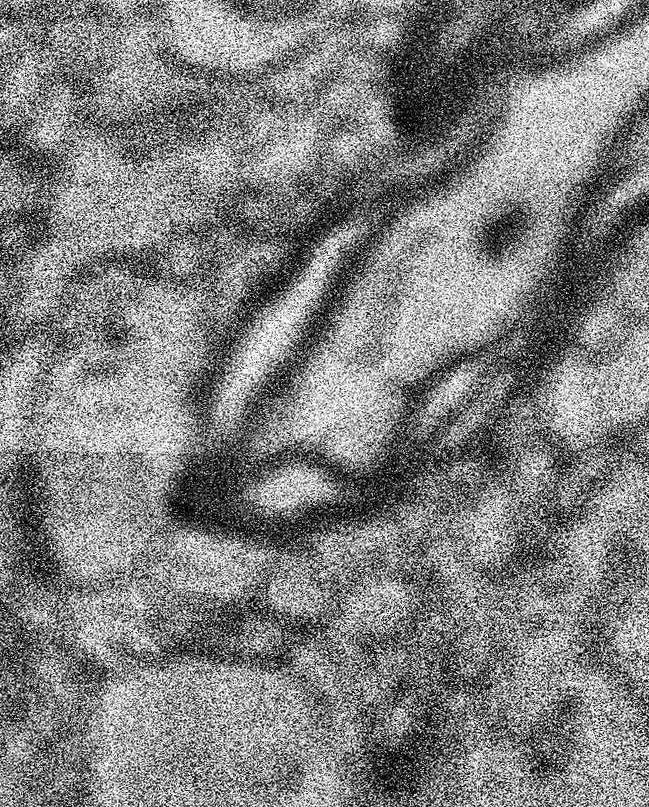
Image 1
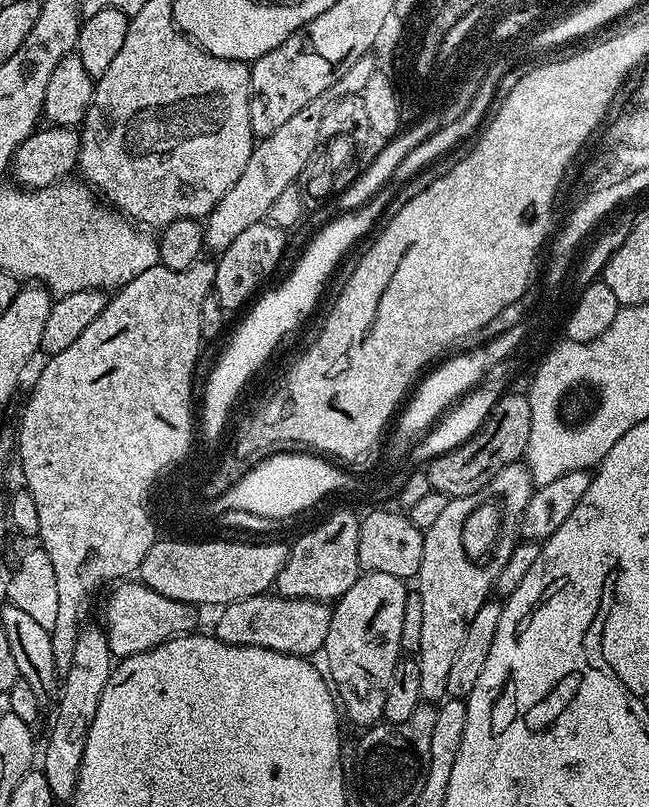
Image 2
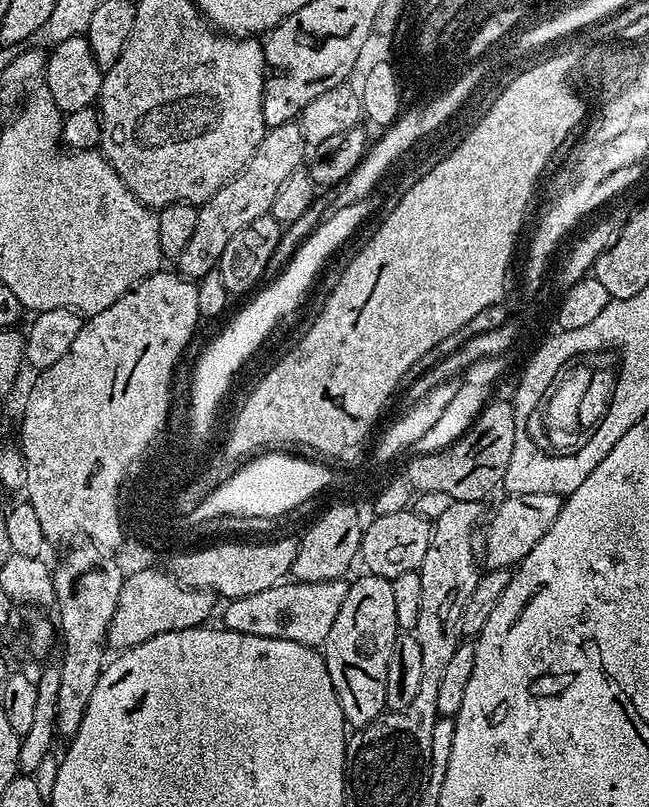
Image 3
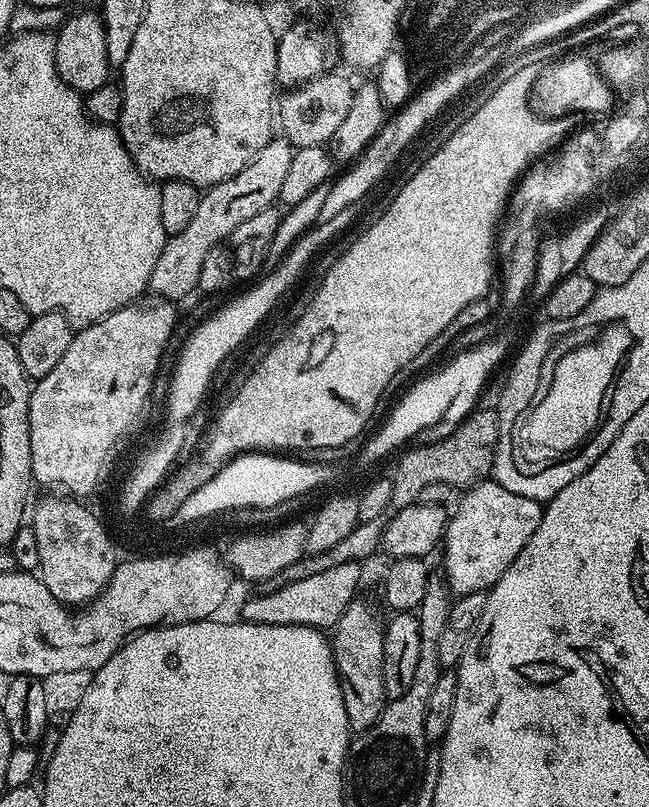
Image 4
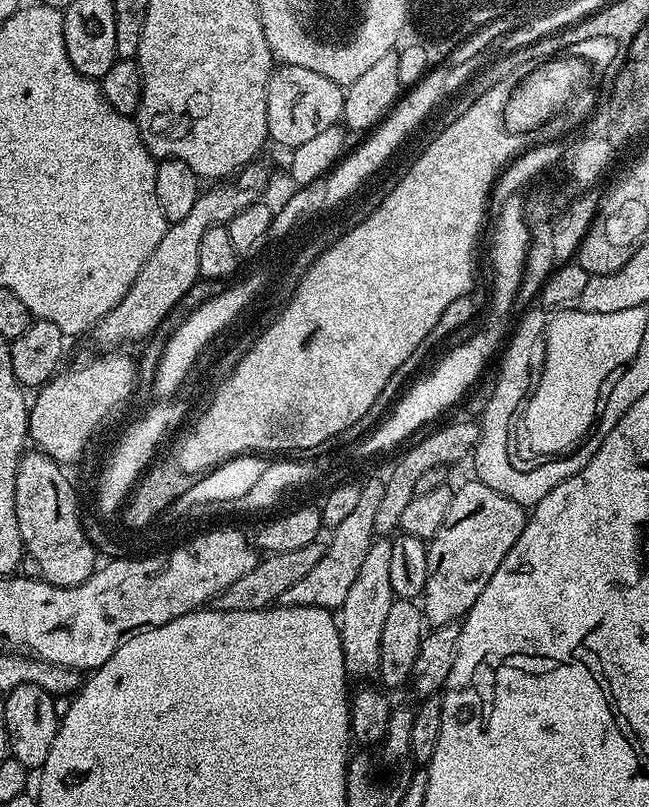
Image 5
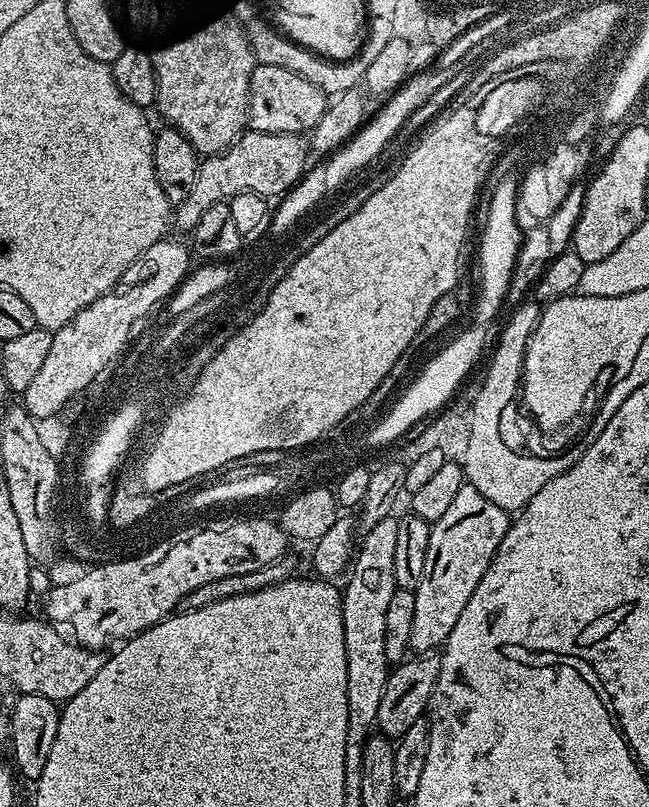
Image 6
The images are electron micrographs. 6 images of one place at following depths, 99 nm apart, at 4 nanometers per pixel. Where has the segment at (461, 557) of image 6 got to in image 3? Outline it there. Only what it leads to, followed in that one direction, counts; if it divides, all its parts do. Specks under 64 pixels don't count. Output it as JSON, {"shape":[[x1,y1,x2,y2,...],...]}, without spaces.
{"shape":[[561,493,554,494,526,494,518,496,515,494,505,495,505,500,497,506,492,512,492,517,488,520,488,525,484,528,484,556,482,552,482,560,484,560,489,569,507,568,520,563,526,558,526,554,530,554,530,550,534,550,534,546,538,543,538,538,542,538,542,534,546,534,546,530,550,530,550,526,554,526,554,518,558,518,560,506,562,503]]}

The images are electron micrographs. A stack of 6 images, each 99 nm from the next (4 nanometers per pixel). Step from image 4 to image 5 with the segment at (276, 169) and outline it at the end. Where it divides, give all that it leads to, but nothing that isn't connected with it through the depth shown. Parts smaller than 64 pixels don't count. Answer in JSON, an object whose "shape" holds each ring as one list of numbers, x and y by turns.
{"shape":[[253,162,247,168,241,168,238,175,231,182,212,186,209,190,201,191,198,202,194,202,194,210,182,218,182,222,169,224,168,233,158,242,154,254,146,258,146,266,138,270,138,278,130,286,126,298,110,314,106,314,96,323,94,337,104,350,120,350,131,340,144,342,160,322,180,302,196,282,201,279,198,266,198,248,202,236,216,225,227,225,246,206,257,203,260,196,268,188,268,172,260,165]]}

